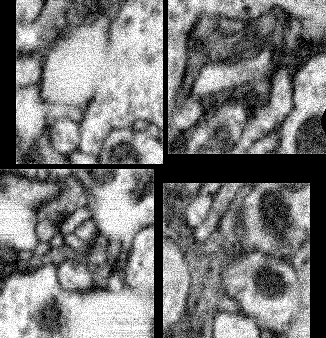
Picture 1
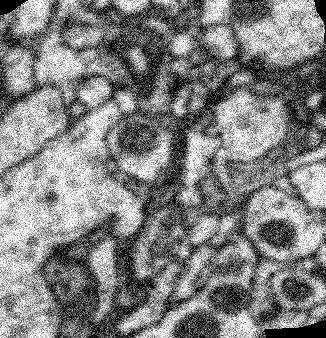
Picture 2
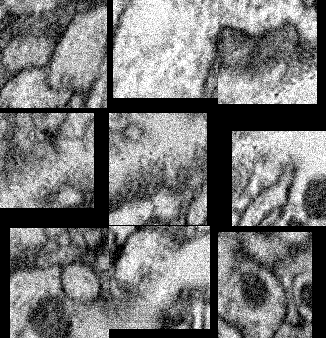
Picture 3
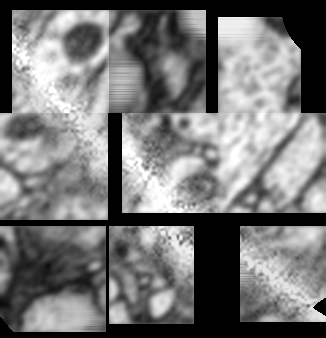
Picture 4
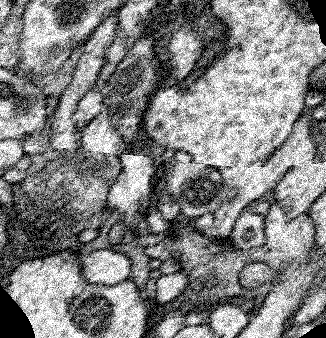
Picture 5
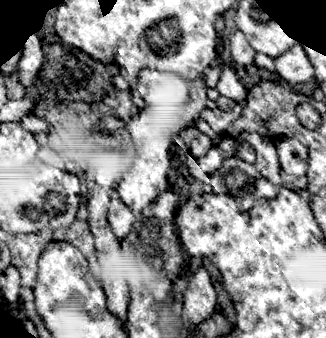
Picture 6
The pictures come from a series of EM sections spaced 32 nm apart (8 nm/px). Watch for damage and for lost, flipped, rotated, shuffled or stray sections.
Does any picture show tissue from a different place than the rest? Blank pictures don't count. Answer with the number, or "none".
none

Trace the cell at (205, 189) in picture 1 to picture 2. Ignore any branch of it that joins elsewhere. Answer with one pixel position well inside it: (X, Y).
(160, 287)

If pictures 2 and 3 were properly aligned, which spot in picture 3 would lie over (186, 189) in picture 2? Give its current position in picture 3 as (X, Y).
(154, 203)

